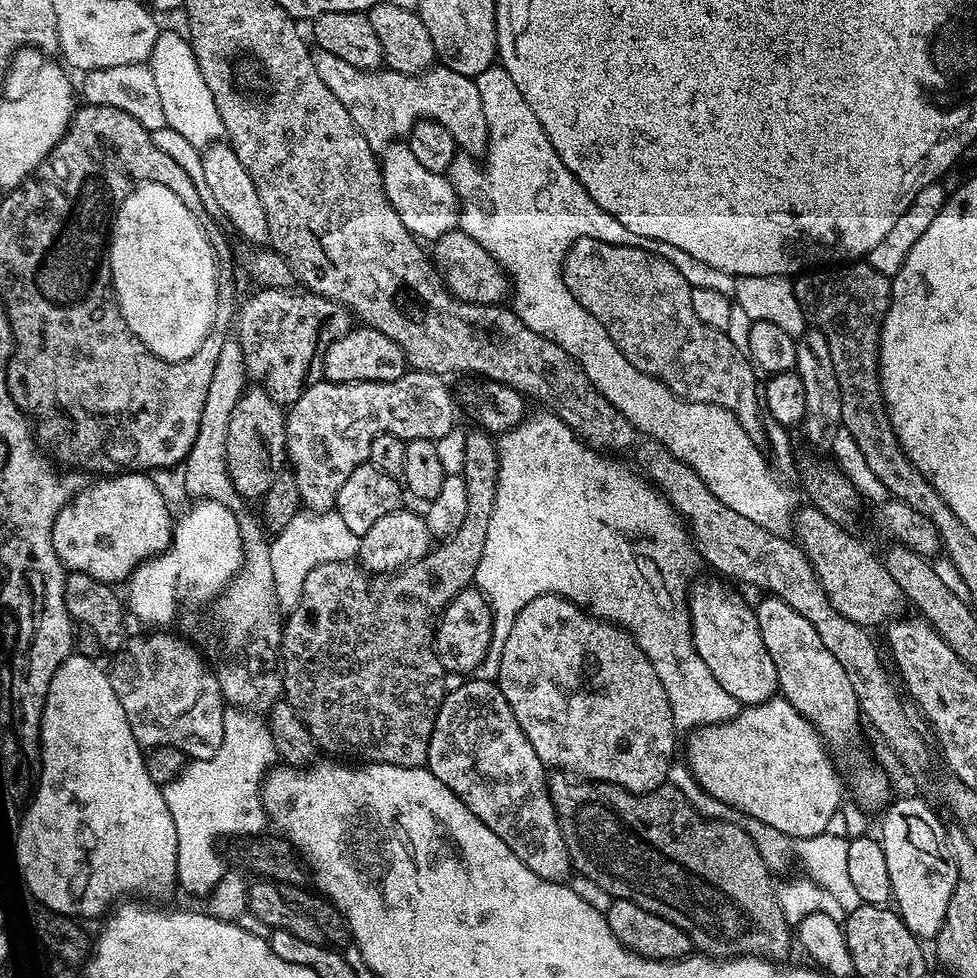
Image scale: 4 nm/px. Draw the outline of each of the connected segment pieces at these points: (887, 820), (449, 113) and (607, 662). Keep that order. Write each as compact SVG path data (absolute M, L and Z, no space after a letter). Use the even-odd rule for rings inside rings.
M916 796L893 799L880 818L878 839L886 866L891 869L896 883L894 900L900 903L900 917L918 938L935 937L944 921L944 908L950 902L950 894L954 894L956 881L956 868L946 851L945 825L940 825L935 810Z
M321 51L315 53L314 59L318 78L322 78L322 82L330 86L330 94L346 106L346 114L354 118L354 126L358 126L373 152L383 153L394 142L407 137L417 121L437 120L450 130L457 145L467 155L476 158L487 153L486 114L482 114L482 94L478 94L473 77L451 72L446 66L433 67L418 76L391 70L369 70L350 66L350 62L342 62L342 58Z
M547 592L526 602L526 606L522 606L522 610L514 618L510 630L503 639L504 650L498 656L500 662L499 686L510 702L526 738L530 738L538 758L544 765L556 770L575 772L577 777L585 780L600 780L603 784L616 784L631 792L652 792L656 788L665 787L668 772L674 763L672 755L676 752L678 729L672 717L672 707L666 698L666 690L658 678L656 668L650 662L650 658L646 658L644 651L636 645L636 640L632 635L620 625L612 624L609 620L601 620L600 617L584 611L574 602L567 600L565 596L555 596L552 592Z

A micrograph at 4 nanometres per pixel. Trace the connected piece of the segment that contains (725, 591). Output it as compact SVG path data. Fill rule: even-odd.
M720 578L704 580L701 584L690 588L690 619L692 622L692 643L696 645L696 653L710 666L710 674L718 678L718 683L730 693L742 706L761 704L777 695L780 683L778 670L774 670L774 658L770 658L770 650L766 650L766 642L762 642L762 634L758 630L756 609L744 601L740 592L731 588L731 583Z

